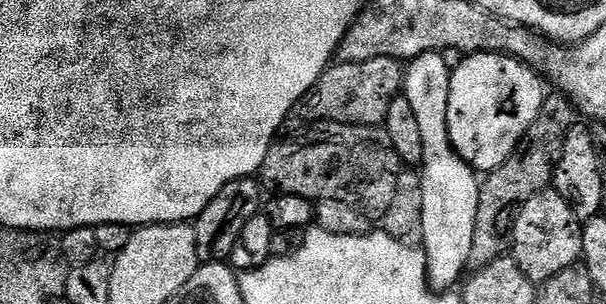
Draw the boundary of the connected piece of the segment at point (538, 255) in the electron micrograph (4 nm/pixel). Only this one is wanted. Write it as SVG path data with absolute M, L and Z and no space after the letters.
M547 188L536 192L532 200L520 208L514 221L512 257L520 272L524 272L530 282L541 284L556 276L556 272L575 265L582 257L582 227L576 212L558 190Z

